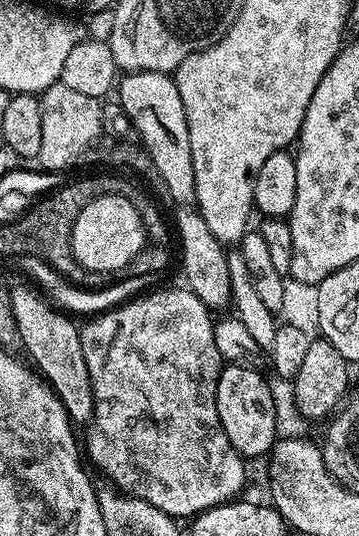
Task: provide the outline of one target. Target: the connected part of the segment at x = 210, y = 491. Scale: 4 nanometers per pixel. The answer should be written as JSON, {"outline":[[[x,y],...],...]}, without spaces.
{"outline":[[[165,286],[157,287],[155,290],[149,291],[147,294],[141,294],[136,296],[135,299],[125,301],[124,304],[118,305],[116,308],[112,308],[107,312],[100,312],[93,315],[91,318],[85,319],[79,325],[80,337],[82,338],[82,354],[86,358],[86,370],[90,370],[90,382],[92,383],[92,393],[96,399],[96,405],[93,408],[92,419],[87,425],[86,431],[88,431],[88,448],[86,444],[86,454],[92,458],[93,462],[96,463],[98,471],[104,475],[103,479],[107,483],[111,484],[112,487],[120,489],[128,496],[137,496],[142,498],[146,502],[150,502],[150,506],[158,506],[158,510],[162,510],[167,516],[173,518],[191,518],[197,516],[199,512],[205,512],[210,510],[214,506],[219,504],[227,504],[229,500],[239,497],[241,495],[240,487],[244,484],[244,464],[246,464],[245,457],[241,456],[236,451],[235,446],[230,442],[230,438],[226,438],[226,430],[222,430],[222,422],[218,418],[218,402],[216,401],[216,391],[218,390],[218,378],[220,377],[220,370],[222,367],[222,357],[218,354],[218,346],[214,346],[214,316],[213,313],[208,309],[198,298],[198,294],[194,294],[189,290],[187,286],[180,286],[180,288],[164,288]]]}

